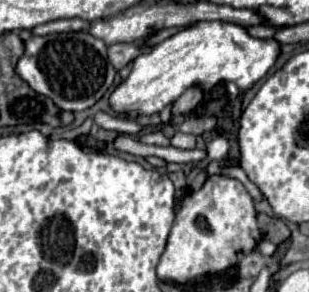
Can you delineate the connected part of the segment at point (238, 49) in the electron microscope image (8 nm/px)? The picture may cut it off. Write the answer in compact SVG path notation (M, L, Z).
M198 22L176 36L156 44L150 54L142 54L134 60L130 76L112 92L110 106L116 112L146 116L160 112L166 104L172 104L192 84L210 90L218 82L234 82L240 92L250 90L276 62L276 40L258 40L246 34L242 26L224 22Z

